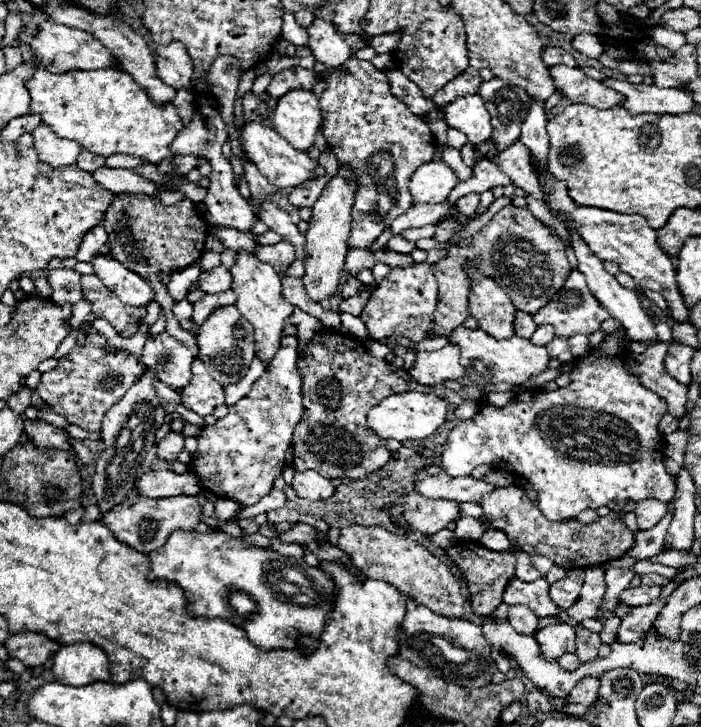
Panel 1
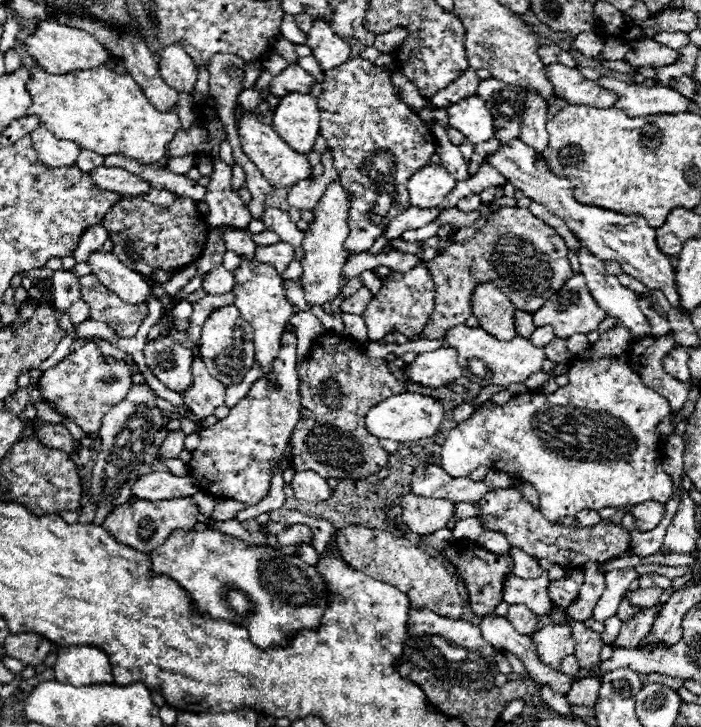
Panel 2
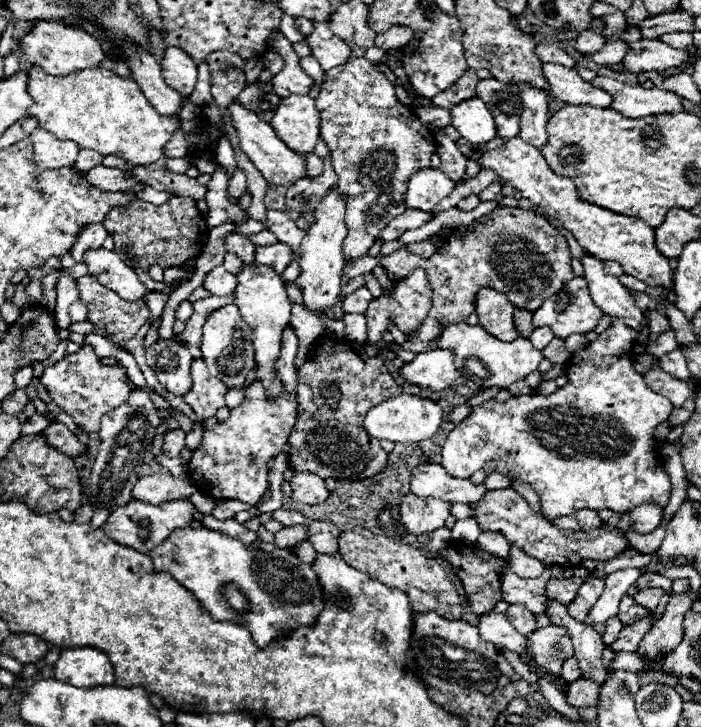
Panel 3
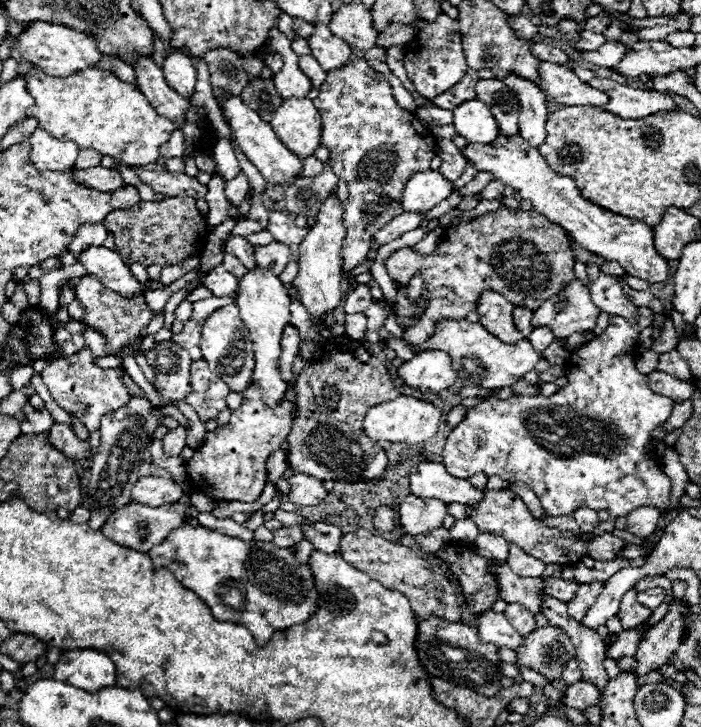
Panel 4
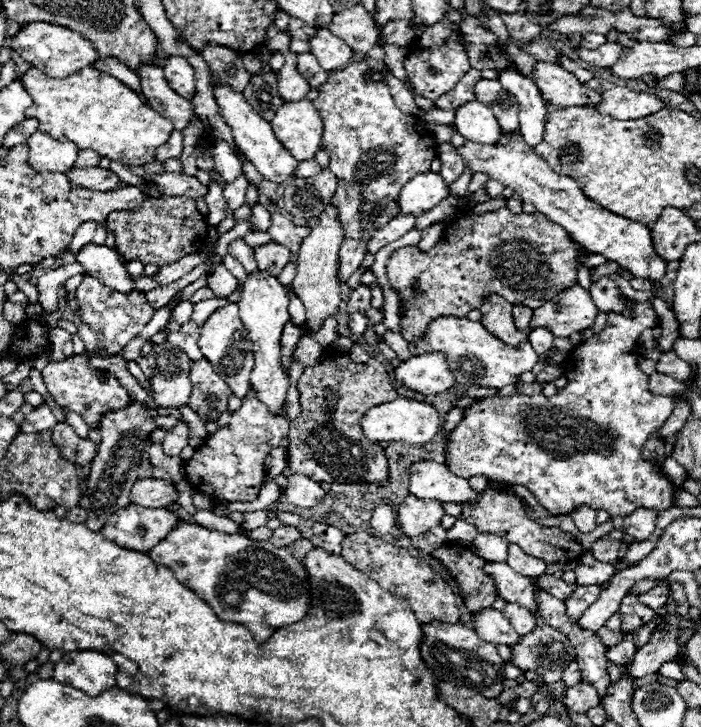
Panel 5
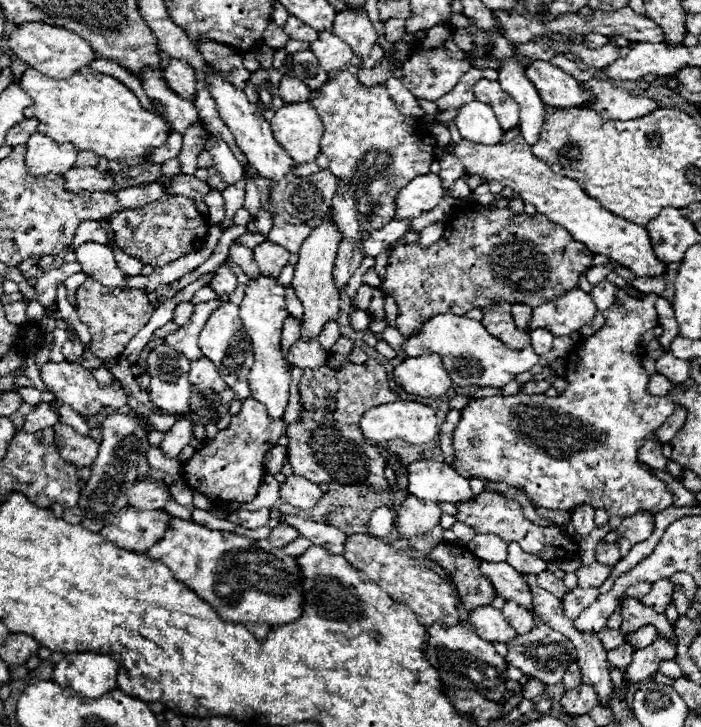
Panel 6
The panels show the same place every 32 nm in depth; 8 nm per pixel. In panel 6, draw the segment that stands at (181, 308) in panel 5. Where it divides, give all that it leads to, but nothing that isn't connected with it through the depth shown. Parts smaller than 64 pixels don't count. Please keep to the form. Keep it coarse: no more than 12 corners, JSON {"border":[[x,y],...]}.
{"border":[[178,304],[173,321],[179,326],[190,321],[194,304]]}

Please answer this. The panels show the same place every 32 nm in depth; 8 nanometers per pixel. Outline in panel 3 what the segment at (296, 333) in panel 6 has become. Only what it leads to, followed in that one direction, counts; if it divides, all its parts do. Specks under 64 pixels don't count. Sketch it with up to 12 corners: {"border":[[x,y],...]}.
{"border":[[282,334],[284,392],[254,382],[206,430],[188,476],[214,500],[256,504],[296,424],[298,336]]}

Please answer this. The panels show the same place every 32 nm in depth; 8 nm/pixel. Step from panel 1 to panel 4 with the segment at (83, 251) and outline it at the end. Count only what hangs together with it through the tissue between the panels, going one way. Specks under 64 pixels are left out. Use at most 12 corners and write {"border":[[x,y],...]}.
{"border":[[82,224],[68,250],[78,254],[88,246],[102,246],[104,224]]}

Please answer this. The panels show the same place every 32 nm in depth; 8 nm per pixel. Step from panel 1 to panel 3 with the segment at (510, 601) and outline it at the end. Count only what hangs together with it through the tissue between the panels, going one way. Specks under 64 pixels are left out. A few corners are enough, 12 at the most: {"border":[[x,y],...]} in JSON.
{"border":[[510,568],[502,572],[502,600],[524,604],[534,614],[546,610],[546,582],[520,580]]}

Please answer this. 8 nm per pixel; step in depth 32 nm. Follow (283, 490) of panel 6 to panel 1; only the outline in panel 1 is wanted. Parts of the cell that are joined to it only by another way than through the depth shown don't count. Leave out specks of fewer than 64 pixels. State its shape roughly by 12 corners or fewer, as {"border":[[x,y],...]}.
{"border":[[314,470],[296,472],[298,498],[328,500],[336,490]]}

